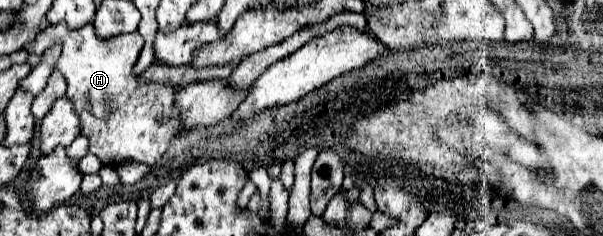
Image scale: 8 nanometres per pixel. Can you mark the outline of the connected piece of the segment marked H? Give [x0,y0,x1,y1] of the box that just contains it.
[27,23,183,167]

